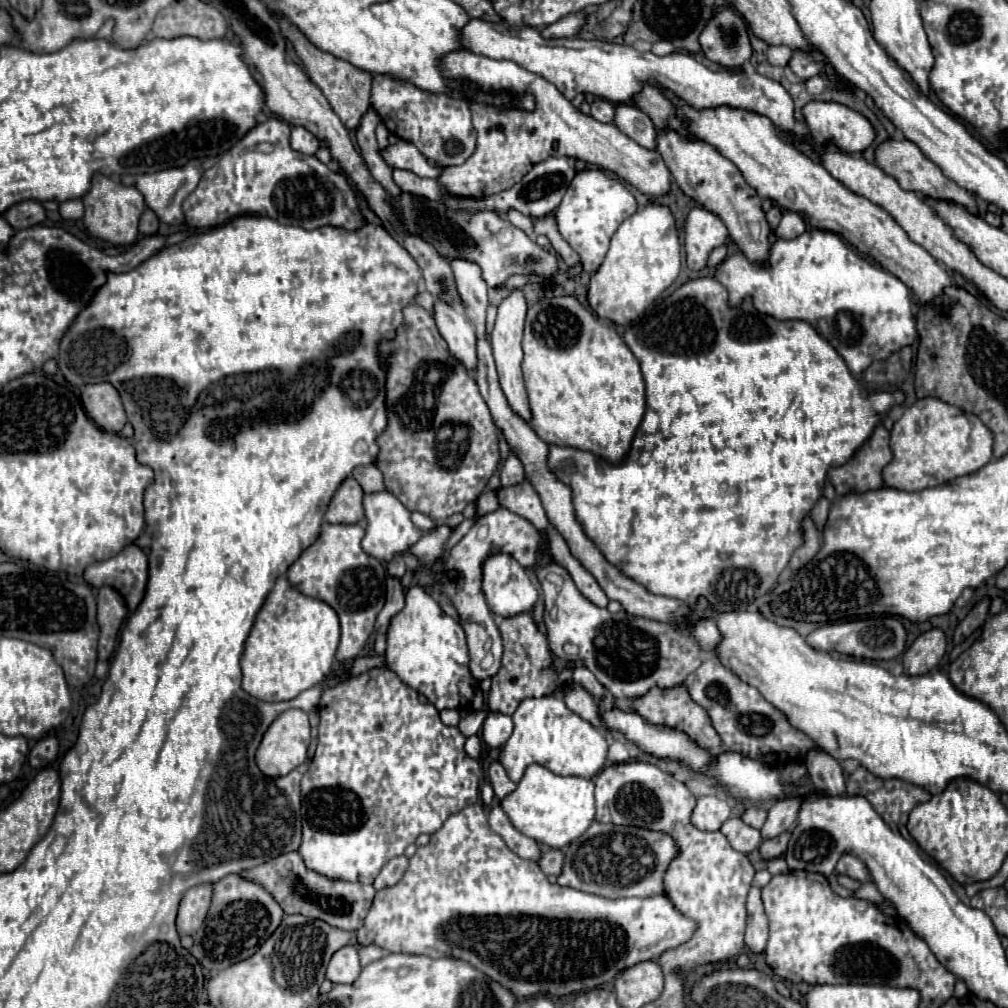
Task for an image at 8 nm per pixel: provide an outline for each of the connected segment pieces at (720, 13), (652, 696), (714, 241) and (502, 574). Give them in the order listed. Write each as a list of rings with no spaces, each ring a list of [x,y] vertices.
[[[728,6],[716,8],[698,40],[704,56],[726,70],[742,70],[752,58],[746,22]]]
[[[684,684],[672,686],[672,690],[648,690],[644,698],[636,698],[636,702],[632,702],[630,710],[636,710],[636,714],[640,714],[648,724],[672,726],[674,730],[688,734],[688,738],[692,738],[700,748],[708,750],[708,754],[712,754],[714,758],[726,750],[720,742],[720,734],[716,734],[716,730],[712,730],[712,722],[708,722],[708,712],[702,706],[696,706],[692,698],[688,698]]]
[[[702,206],[692,208],[684,228],[684,248],[686,248],[688,268],[700,272],[706,266],[708,254],[716,246],[722,246],[726,236],[728,228],[716,214],[704,210]]]
[[[494,554],[486,560],[482,590],[484,590],[490,610],[502,618],[516,616],[522,612],[532,612],[532,606],[536,606],[536,602],[540,600],[540,592],[532,584],[528,572],[510,554]]]

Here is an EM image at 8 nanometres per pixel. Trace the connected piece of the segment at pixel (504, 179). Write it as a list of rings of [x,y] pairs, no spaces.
[[[458,50],[442,60],[444,76],[458,84],[462,78],[476,82],[482,90],[502,90],[510,88],[516,92],[532,92],[536,96],[534,112],[520,110],[496,110],[494,106],[472,102],[472,122],[478,132],[476,152],[460,166],[448,166],[438,174],[440,186],[454,196],[462,198],[482,198],[492,196],[502,190],[512,188],[534,164],[546,160],[548,156],[574,156],[588,164],[602,166],[622,180],[636,186],[640,192],[650,196],[662,196],[670,190],[670,172],[658,152],[650,152],[638,146],[632,138],[622,134],[612,124],[602,124],[592,116],[582,114],[578,108],[566,100],[554,84],[546,82],[542,76],[532,74],[514,62],[492,60],[488,56],[472,54],[470,50]]]

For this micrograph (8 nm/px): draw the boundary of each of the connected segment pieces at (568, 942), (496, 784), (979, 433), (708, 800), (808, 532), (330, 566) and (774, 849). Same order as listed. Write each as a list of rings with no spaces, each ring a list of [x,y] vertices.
[[[472,804],[466,806],[464,810],[452,814],[444,826],[430,836],[430,842],[426,846],[420,846],[416,850],[416,854],[410,858],[410,866],[406,870],[406,874],[402,876],[402,880],[394,886],[388,886],[384,890],[378,890],[372,902],[372,908],[364,920],[364,926],[356,932],[358,936],[358,944],[376,944],[388,952],[406,952],[406,954],[424,954],[430,958],[442,958],[442,956],[456,956],[462,958],[466,962],[470,962],[474,968],[478,968],[480,972],[484,972],[486,976],[490,976],[492,980],[500,982],[502,986],[506,986],[508,990],[512,990],[516,994],[518,1000],[526,1000],[532,996],[566,996],[566,994],[576,994],[576,992],[588,992],[592,988],[598,988],[606,982],[610,982],[620,970],[626,970],[632,964],[644,962],[644,960],[654,960],[658,958],[664,950],[668,948],[676,948],[680,944],[684,944],[692,932],[694,932],[696,924],[694,920],[682,916],[672,902],[666,896],[652,896],[652,898],[604,898],[598,894],[588,894],[588,892],[580,892],[580,890],[572,890],[560,884],[552,884],[548,882],[546,874],[540,870],[540,866],[534,860],[524,860],[518,854],[514,854],[498,834],[494,834],[488,826],[486,820],[486,812],[482,808],[482,804]]]
[[[494,762],[490,768],[488,768],[488,778],[492,782],[492,788],[494,788],[494,794],[496,798],[506,798],[510,792],[516,790],[516,784],[508,778],[506,770],[500,766],[500,762]]]
[[[922,398],[916,404],[912,404],[910,408],[906,408],[906,412],[900,416],[900,420],[894,422],[894,428],[890,432],[890,448],[894,452],[894,458],[884,468],[882,478],[888,488],[898,488],[898,490],[906,490],[906,492],[940,486],[944,482],[950,482],[958,476],[972,474],[972,472],[980,470],[982,466],[986,466],[992,460],[992,446],[994,446],[992,432],[980,422],[980,418],[976,418],[974,414],[964,412],[956,406],[950,406],[942,400]]]
[[[702,796],[692,812],[692,824],[698,830],[720,830],[720,826],[730,818],[732,808],[716,796]]]
[[[810,518],[804,520],[804,544],[794,552],[792,560],[790,560],[790,570],[792,574],[796,574],[796,570],[800,570],[800,566],[806,566],[820,550],[820,538],[818,538],[818,530],[812,524]]]
[[[322,524],[322,532],[308,550],[290,566],[288,580],[302,594],[324,600],[330,604],[342,626],[342,638],[336,652],[336,660],[350,662],[364,648],[368,636],[374,630],[378,612],[386,598],[386,568],[376,558],[368,556],[360,542],[364,538],[364,528],[360,524]]]
[[[784,832],[776,838],[770,838],[770,840],[764,840],[762,846],[760,846],[760,854],[764,860],[770,860],[770,858],[778,858],[786,852],[786,846],[788,846],[788,838],[790,838],[790,832]]]

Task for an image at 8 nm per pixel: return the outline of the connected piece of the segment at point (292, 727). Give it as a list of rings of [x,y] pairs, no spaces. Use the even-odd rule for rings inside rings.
[[[290,708],[284,714],[280,714],[266,730],[258,750],[256,750],[256,764],[260,768],[260,772],[264,772],[270,778],[278,778],[278,776],[286,776],[288,772],[292,772],[296,766],[300,766],[306,760],[306,750],[310,744],[310,724],[308,724],[308,716],[304,710],[298,708]]]

